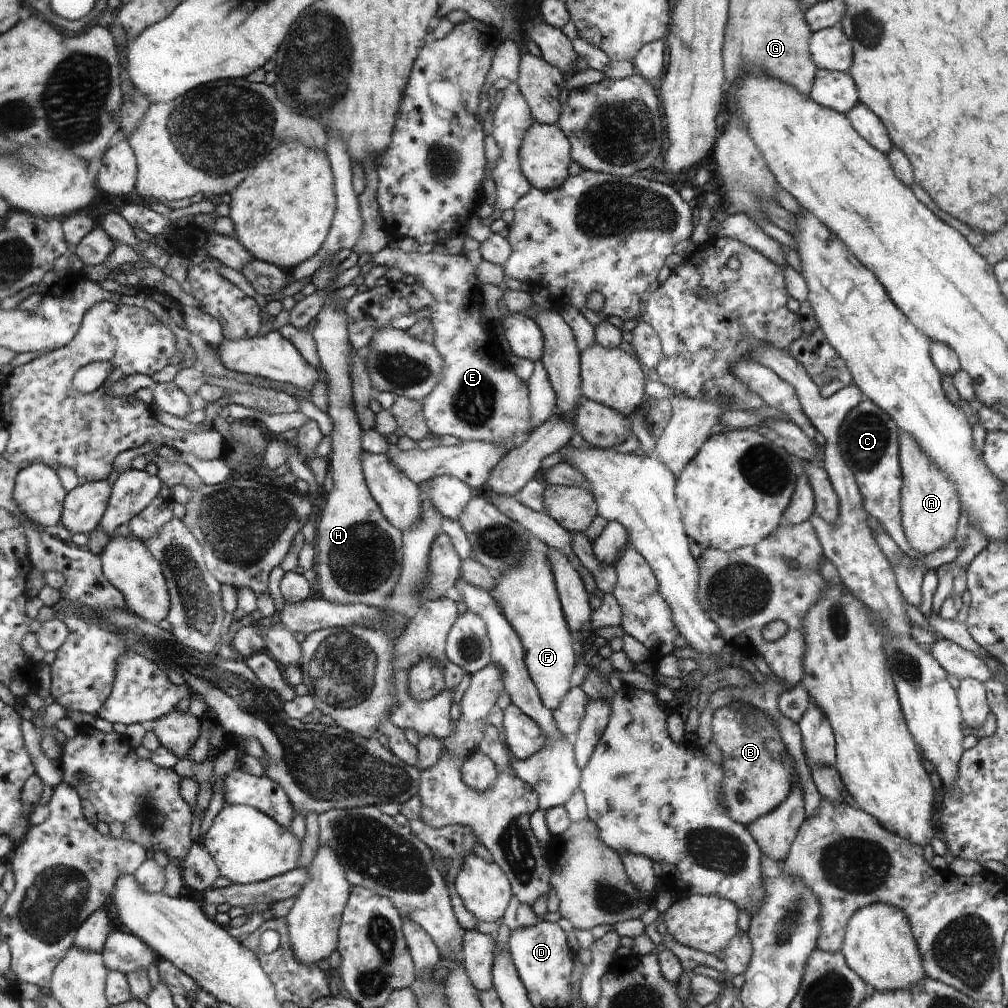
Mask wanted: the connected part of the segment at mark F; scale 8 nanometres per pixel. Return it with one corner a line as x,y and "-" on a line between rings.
531,549
519,568
498,575
496,587
490,594
497,600
505,618
524,644
525,668
540,692
541,702
550,711
556,711
570,691
570,676
576,660
569,626
566,626
568,620
564,620
565,614
562,614
560,608
556,576
553,574
552,563
547,558
547,550
542,553

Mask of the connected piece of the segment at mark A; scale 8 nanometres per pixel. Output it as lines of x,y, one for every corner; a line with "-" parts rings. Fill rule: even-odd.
900,433
900,464
904,476
904,485
901,487
901,526
910,549
916,555
926,557
946,548
954,538
960,516
957,487
905,433

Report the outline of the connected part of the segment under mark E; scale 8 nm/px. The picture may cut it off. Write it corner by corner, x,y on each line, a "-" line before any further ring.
387,245
367,259
373,262
376,267
396,268
406,275
414,276
418,279
416,284
419,284
434,298
434,303
431,306
433,327
431,344
440,354
443,366
440,381
421,402
422,417
428,431
436,437
450,435
463,442
485,441
500,444
506,442
508,450
514,449
522,438
534,430
532,415
530,415
528,383
522,381
509,364
508,353
510,349
505,338
505,326
502,318
496,320
482,318
485,304
481,290
482,285
475,274
476,267
472,266
464,254
450,256
446,251
438,248
428,254
423,254
418,251
406,253

